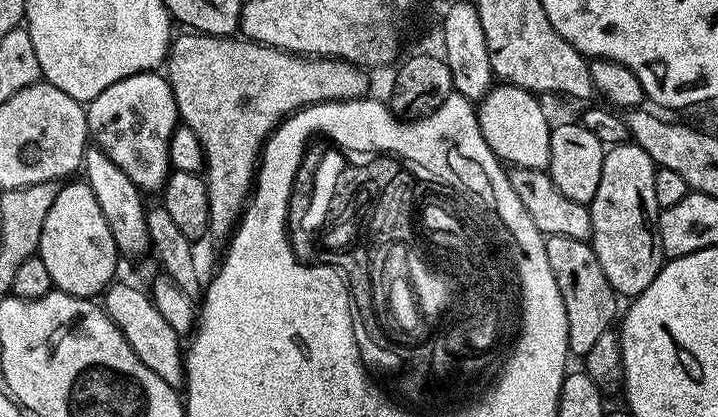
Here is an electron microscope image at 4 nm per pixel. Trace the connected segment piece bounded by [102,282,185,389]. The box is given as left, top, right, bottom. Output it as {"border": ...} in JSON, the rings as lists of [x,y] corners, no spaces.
{"border":[[[116,282],[103,293],[102,307],[118,330],[124,332],[126,342],[130,342],[140,361],[150,366],[150,370],[154,370],[154,374],[158,374],[158,378],[162,378],[171,388],[179,389],[184,383],[182,337],[170,326],[170,322],[162,318],[149,293],[143,287],[140,289],[132,284]]]}

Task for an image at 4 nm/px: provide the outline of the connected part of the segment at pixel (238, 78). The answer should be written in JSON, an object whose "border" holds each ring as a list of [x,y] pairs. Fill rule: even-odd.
{"border":[[[203,34],[177,35],[169,45],[166,75],[175,95],[177,115],[196,134],[204,155],[203,175],[207,186],[208,231],[211,239],[225,241],[235,229],[244,203],[253,187],[263,144],[281,120],[308,104],[327,100],[359,100],[365,95],[368,80],[357,65],[346,60],[301,56],[256,44],[253,40]]]}

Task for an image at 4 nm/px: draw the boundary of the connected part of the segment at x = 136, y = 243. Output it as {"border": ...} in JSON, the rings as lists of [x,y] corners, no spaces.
{"border":[[[95,146],[85,148],[82,172],[88,175],[85,176],[86,183],[90,186],[90,190],[94,190],[94,198],[98,198],[98,206],[102,206],[102,214],[106,218],[106,226],[110,226],[110,234],[116,243],[117,253],[121,257],[149,255],[152,244],[150,234],[147,233],[146,211],[140,210],[136,220],[119,220],[120,212],[128,216],[132,208],[143,209],[145,207],[145,197],[140,188],[134,186],[134,182],[126,178],[126,173],[115,162],[110,162],[110,158],[102,149]]]}

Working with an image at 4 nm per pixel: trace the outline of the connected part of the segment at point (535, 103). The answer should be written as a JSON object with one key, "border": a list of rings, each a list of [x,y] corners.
{"border":[[[497,83],[479,101],[476,117],[482,138],[505,165],[513,168],[547,169],[550,162],[550,134],[553,125],[540,105],[541,97],[513,84]]]}

